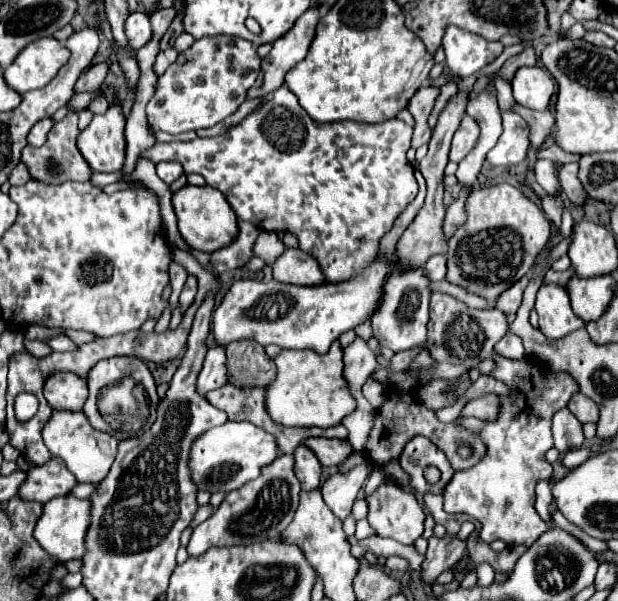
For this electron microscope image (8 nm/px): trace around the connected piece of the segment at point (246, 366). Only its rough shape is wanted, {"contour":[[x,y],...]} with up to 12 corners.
{"contour":[[238,340],[226,348],[228,382],[266,388],[276,364],[264,346]]}

